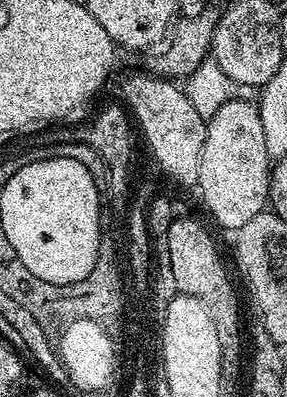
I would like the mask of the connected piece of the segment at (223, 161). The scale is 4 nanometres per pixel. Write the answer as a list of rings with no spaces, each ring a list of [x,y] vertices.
[[[241,96],[230,100],[206,121],[203,156],[199,156],[199,176],[195,183],[196,189],[201,189],[201,198],[205,201],[210,216],[229,232],[243,228],[243,224],[247,224],[251,216],[262,213],[269,200],[271,160],[267,156],[267,144],[263,140],[263,120],[259,120],[257,102],[244,100]]]

